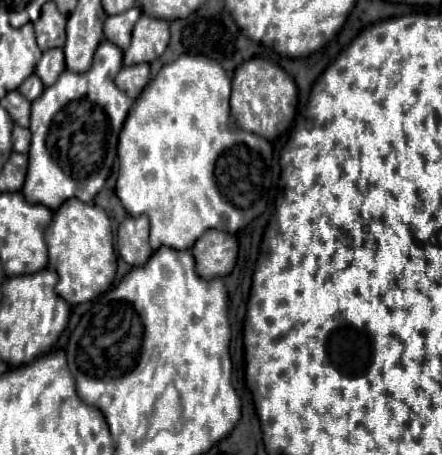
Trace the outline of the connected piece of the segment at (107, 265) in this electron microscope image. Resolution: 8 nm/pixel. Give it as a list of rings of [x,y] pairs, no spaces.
[[[78,198],[66,200],[52,218],[52,224],[46,228],[46,246],[48,246],[48,266],[58,272],[56,292],[76,306],[78,302],[90,302],[92,298],[104,294],[116,276],[116,254],[112,246],[112,230],[108,214],[96,206],[86,204]]]

